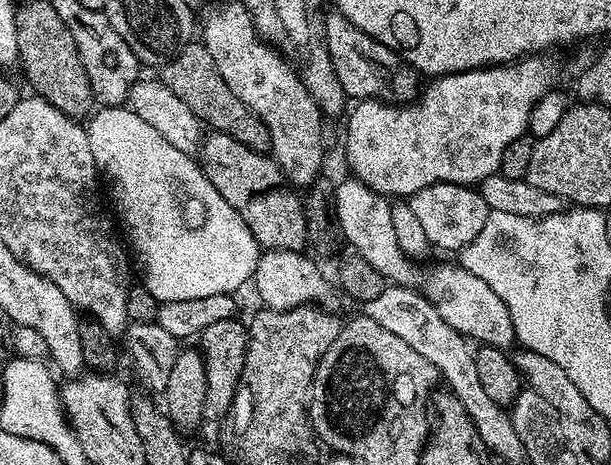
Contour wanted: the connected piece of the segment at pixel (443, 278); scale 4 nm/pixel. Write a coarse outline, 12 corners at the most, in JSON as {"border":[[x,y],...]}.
{"border":[[458,264],[421,285],[437,316],[468,340],[516,345],[505,300]]}

